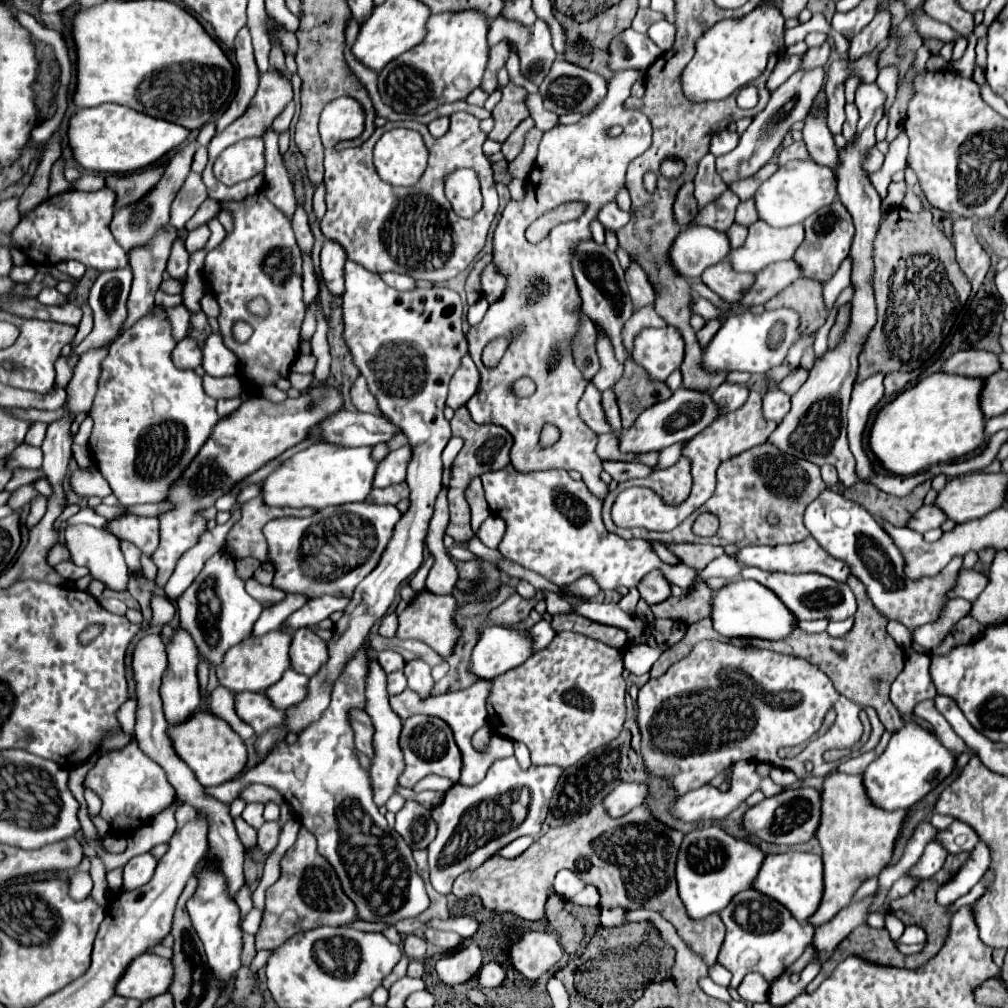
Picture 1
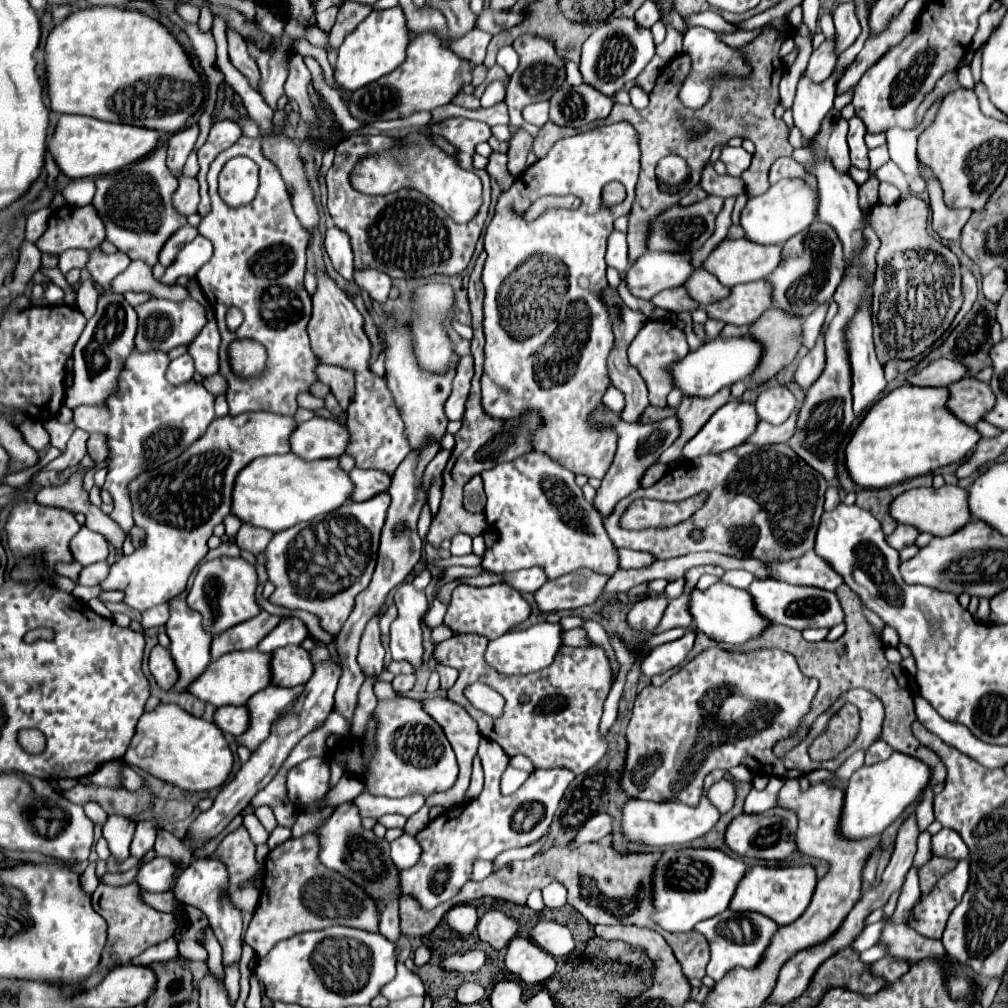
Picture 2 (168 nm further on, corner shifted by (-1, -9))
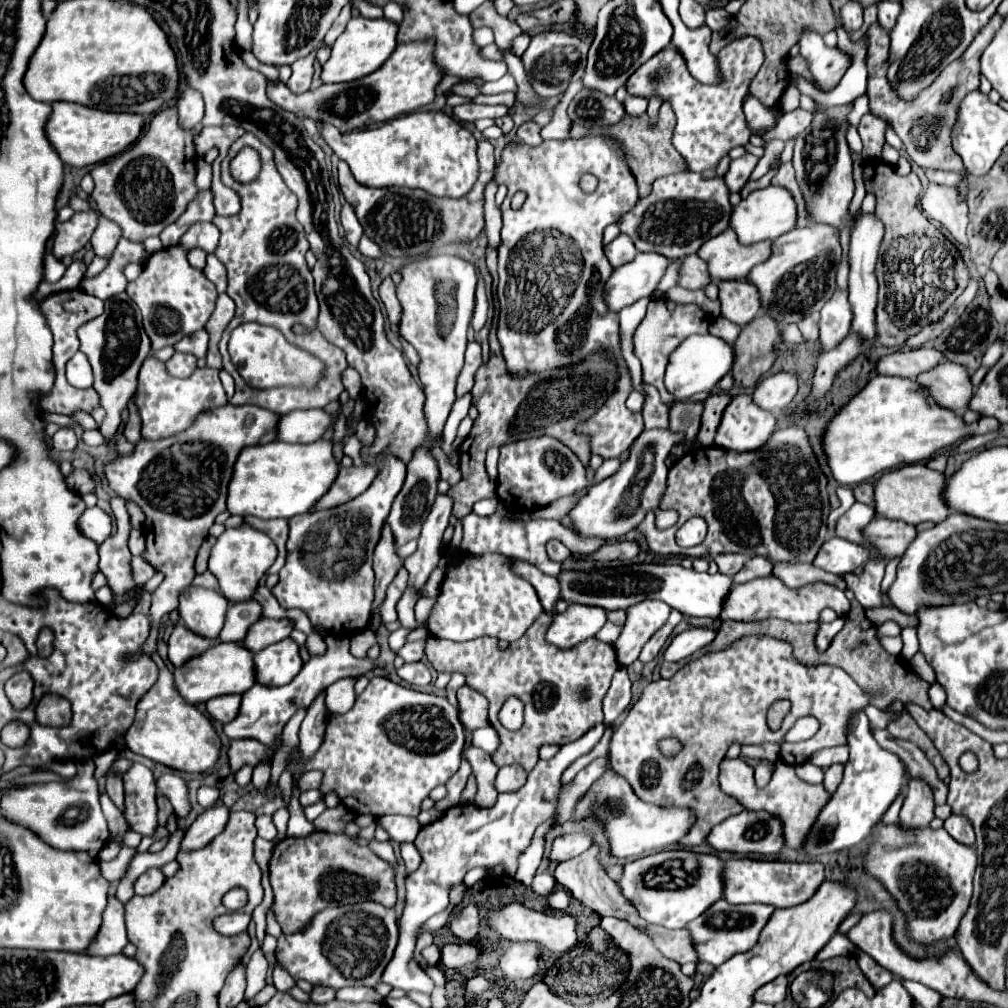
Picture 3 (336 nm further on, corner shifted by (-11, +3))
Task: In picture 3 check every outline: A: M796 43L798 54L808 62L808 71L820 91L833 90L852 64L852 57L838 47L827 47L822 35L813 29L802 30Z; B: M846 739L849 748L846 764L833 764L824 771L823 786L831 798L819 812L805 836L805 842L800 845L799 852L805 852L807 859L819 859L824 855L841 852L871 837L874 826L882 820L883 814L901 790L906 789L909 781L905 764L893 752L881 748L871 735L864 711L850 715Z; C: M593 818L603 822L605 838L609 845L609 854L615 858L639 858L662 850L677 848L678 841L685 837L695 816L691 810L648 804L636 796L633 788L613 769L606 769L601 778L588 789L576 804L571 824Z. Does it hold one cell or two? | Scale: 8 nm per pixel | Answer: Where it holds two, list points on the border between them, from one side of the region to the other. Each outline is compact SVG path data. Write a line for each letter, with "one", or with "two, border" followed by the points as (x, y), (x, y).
A: one
B: two, border (844, 765), (842, 778), (831, 795)
C: one

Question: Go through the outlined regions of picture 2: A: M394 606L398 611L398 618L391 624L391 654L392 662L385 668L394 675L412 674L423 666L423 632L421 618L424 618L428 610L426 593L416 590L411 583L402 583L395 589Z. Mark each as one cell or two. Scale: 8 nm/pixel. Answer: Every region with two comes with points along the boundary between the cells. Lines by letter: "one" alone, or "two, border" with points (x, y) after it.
A: two, border (393, 660), (406, 660), (414, 670)

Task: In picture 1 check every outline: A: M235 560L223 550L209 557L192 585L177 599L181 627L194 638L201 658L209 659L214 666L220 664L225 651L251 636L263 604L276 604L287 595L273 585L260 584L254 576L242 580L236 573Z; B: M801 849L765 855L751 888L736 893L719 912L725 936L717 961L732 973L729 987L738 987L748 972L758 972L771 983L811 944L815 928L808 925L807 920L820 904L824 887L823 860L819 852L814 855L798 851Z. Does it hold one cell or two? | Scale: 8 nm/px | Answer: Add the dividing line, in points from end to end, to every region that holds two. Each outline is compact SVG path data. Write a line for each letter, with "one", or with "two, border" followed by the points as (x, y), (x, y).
A: two, border (245, 581), (245, 590), (262, 604)
B: two, border (751, 887), (753, 890), (766, 894), (779, 902), (794, 918), (806, 924)

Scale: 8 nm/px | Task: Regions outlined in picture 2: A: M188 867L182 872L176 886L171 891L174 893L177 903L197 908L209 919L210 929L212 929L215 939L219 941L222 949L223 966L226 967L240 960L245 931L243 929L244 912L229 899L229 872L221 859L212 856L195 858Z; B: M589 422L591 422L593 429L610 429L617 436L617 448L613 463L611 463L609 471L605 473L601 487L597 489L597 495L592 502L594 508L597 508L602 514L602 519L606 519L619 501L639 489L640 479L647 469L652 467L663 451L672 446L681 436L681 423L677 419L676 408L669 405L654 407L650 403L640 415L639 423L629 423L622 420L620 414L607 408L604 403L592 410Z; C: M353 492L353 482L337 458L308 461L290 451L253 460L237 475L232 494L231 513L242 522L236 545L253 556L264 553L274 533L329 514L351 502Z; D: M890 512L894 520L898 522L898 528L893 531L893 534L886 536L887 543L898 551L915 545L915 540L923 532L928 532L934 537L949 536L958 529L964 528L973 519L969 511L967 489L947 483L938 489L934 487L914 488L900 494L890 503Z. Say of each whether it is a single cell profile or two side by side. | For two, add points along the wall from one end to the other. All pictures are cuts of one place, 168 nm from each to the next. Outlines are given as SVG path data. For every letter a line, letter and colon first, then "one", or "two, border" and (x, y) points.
A: one
B: two, border (675, 415), (673, 414), (656, 421), (639, 423)
C: two, border (242, 523), (247, 522), (265, 527), (273, 533)
D: two, border (898, 525), (903, 523), (913, 525), (921, 533)

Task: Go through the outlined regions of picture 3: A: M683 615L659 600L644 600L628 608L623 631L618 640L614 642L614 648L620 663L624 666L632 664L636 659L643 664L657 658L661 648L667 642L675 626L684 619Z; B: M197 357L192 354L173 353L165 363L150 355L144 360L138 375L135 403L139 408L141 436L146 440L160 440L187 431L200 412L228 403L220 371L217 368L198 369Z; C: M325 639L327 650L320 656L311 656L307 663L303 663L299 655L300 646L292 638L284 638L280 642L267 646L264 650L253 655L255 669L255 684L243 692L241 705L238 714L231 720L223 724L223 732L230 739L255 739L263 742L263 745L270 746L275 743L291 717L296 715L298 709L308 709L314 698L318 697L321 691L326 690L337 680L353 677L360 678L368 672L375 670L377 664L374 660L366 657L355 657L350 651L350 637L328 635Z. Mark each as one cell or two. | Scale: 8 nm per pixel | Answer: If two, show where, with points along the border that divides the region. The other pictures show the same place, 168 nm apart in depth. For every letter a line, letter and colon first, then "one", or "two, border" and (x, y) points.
A: two, border (672, 609), (666, 621), (642, 646), (636, 658)
B: two, border (165, 363), (166, 371), (170, 375), (180, 378), (187, 377), (197, 369)
C: two, border (304, 663), (294, 677), (283, 685), (267, 686), (256, 683)

